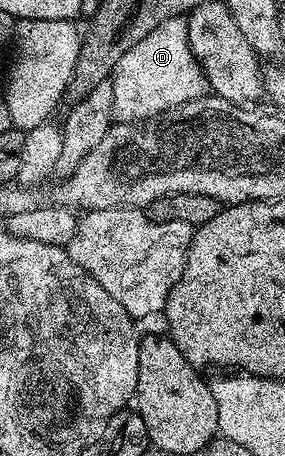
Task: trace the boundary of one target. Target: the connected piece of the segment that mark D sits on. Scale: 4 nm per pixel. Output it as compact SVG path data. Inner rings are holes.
M184 18L163 21L139 45L127 49L111 76L115 99L113 117L119 123L139 123L156 119L206 94L205 74L193 57L189 44L189 24Z

